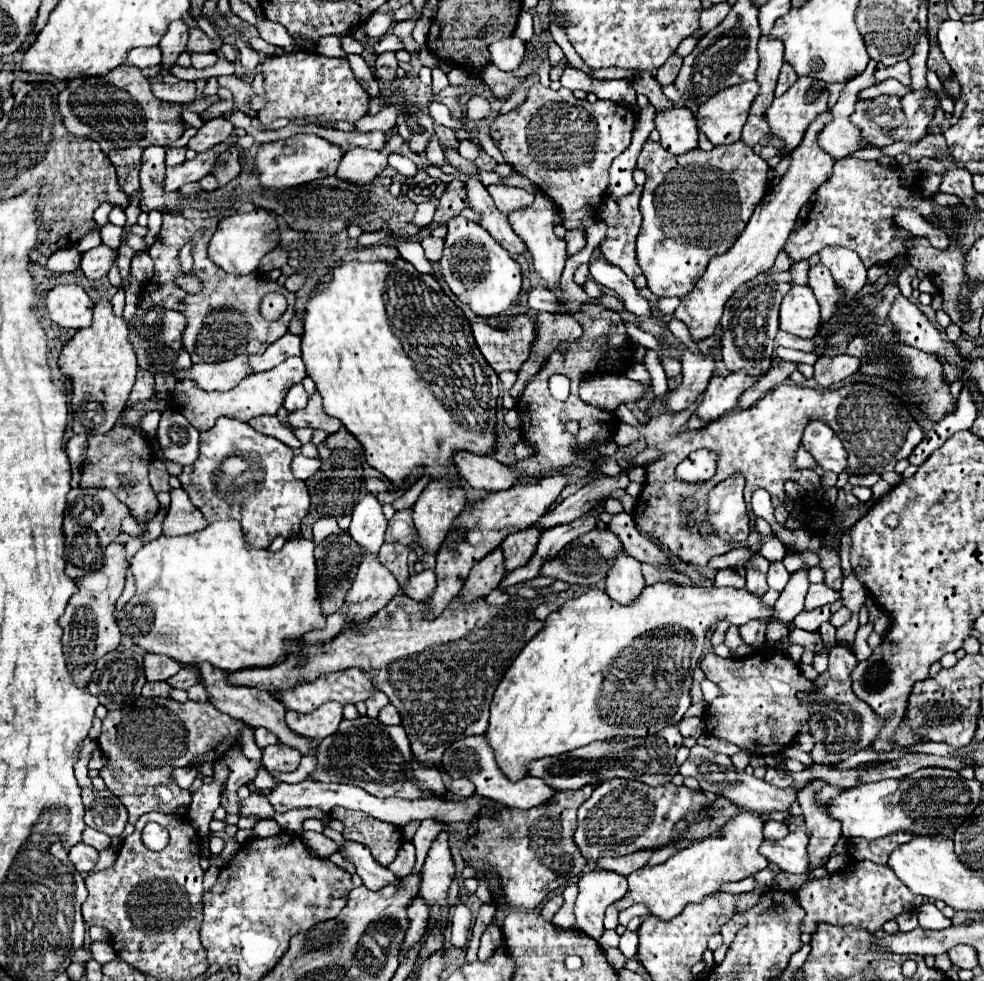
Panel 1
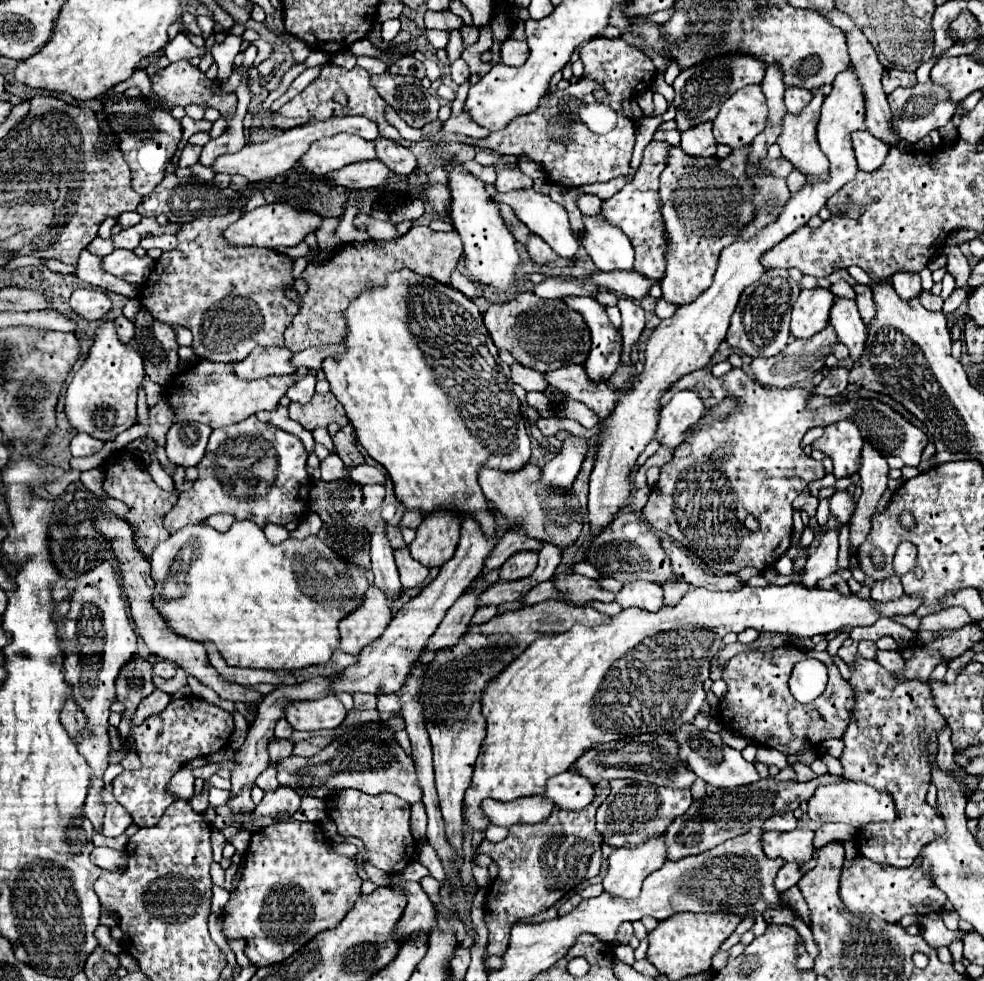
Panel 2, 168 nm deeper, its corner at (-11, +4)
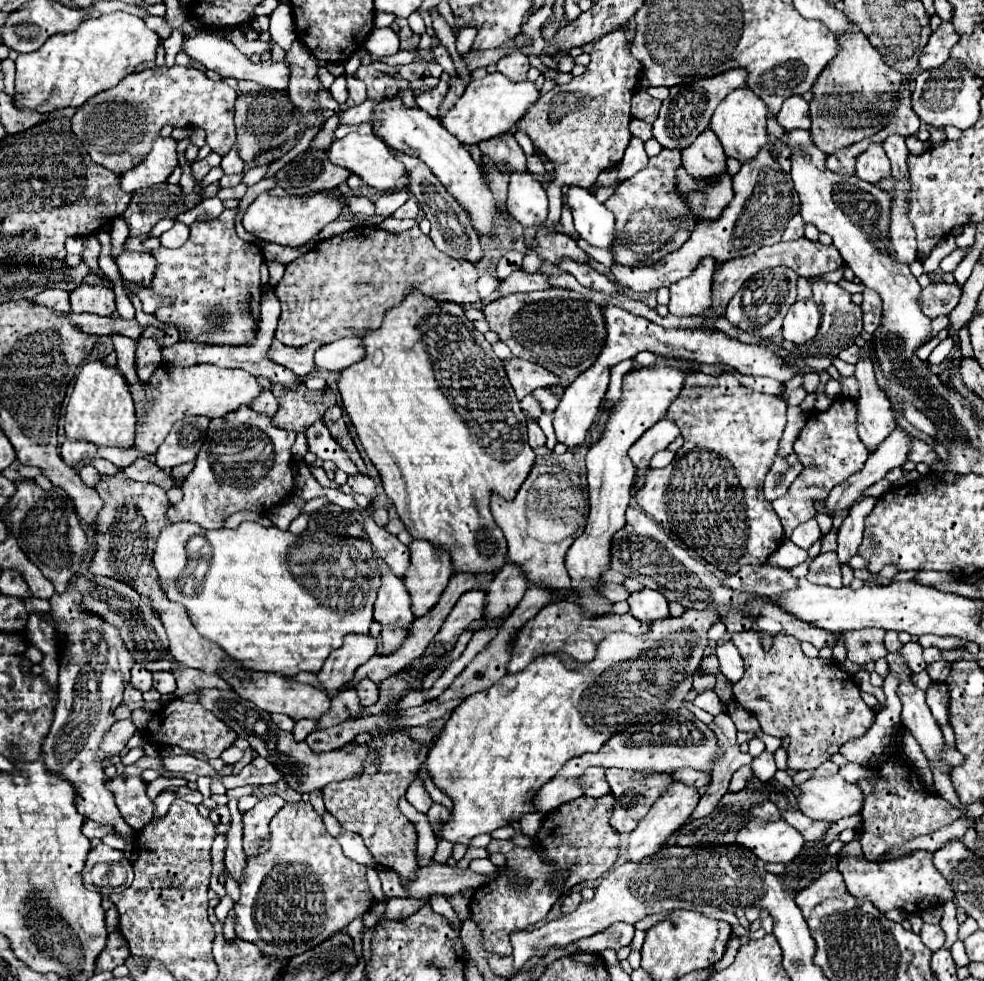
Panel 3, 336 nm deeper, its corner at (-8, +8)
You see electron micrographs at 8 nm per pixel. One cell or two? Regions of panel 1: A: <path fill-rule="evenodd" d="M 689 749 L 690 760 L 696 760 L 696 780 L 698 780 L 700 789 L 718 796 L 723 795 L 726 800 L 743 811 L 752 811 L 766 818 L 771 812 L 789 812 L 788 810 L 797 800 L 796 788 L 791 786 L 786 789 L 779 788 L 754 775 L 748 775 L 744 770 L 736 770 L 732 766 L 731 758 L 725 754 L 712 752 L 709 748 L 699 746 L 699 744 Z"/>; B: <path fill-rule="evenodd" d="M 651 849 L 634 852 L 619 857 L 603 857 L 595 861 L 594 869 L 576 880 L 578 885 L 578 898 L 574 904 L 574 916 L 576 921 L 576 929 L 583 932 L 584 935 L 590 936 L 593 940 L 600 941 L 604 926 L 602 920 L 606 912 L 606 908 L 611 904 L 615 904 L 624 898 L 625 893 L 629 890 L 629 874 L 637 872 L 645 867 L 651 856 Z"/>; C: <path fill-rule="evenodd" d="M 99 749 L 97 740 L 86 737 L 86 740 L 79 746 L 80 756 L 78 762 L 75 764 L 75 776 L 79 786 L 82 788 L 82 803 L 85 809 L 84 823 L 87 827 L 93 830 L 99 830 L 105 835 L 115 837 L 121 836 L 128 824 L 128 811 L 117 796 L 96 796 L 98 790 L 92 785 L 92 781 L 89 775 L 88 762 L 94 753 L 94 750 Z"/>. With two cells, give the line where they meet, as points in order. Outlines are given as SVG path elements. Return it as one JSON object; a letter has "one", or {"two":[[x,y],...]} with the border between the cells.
{"A":"one","B":{"two":[[593,870],[616,871],[627,878]]},"C":"one"}

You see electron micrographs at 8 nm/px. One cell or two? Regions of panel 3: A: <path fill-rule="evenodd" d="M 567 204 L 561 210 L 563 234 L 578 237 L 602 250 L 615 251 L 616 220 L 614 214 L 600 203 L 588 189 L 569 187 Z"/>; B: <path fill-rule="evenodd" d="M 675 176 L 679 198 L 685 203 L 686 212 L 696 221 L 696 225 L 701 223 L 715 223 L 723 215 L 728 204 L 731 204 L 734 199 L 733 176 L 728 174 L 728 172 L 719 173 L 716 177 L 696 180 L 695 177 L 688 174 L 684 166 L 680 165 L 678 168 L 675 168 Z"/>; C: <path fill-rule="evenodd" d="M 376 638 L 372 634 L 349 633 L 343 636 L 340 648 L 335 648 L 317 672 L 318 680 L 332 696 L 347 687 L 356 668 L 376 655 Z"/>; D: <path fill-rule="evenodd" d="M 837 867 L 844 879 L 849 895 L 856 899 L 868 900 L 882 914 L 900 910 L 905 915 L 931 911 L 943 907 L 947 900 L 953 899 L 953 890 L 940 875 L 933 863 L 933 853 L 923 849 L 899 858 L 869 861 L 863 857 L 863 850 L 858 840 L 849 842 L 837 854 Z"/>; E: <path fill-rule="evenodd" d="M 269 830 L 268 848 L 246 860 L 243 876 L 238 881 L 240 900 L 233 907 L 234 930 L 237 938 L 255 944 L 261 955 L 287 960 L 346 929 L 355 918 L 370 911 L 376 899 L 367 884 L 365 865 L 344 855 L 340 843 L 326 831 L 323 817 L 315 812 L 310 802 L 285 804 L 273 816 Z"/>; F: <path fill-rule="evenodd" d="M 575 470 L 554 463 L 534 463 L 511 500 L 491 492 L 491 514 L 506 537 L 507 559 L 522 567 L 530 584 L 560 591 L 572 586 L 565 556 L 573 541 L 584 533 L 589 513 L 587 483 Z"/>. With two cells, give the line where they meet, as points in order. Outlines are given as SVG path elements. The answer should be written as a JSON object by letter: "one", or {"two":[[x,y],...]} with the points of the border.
{"A":{"two":[[567,203],[575,231],[579,236]]},"B":"one","C":"one","D":"one","E":"one","F":"one"}

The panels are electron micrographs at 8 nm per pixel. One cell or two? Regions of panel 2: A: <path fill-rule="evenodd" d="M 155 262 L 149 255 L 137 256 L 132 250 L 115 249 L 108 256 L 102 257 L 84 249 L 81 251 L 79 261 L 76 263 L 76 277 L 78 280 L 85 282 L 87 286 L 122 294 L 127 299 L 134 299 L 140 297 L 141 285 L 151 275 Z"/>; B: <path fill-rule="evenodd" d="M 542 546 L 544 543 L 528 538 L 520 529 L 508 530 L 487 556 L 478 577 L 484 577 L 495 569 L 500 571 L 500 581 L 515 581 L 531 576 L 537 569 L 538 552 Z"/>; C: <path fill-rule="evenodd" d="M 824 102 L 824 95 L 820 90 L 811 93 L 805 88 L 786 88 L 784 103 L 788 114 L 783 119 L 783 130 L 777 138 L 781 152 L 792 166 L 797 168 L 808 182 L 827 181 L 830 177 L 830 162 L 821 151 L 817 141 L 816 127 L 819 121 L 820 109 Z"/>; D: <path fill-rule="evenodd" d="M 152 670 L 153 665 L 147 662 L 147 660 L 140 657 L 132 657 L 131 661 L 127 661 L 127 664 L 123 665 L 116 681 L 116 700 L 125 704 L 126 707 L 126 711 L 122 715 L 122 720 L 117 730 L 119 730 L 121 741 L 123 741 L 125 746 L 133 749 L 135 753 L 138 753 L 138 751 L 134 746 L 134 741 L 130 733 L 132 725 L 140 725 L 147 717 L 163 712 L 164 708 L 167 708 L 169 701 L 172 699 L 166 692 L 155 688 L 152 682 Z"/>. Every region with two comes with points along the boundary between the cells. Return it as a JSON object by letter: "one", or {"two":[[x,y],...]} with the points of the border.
{"A":{"two":[[102,257],[102,266],[112,275],[130,281],[133,284],[137,283],[140,286]]},"B":{"two":[[537,553],[528,550],[513,553],[500,566],[499,570]]},"C":{"two":[[813,93],[808,103],[798,113],[788,113]]},"D":{"two":[[156,689],[136,706],[131,716],[132,724]]}}

